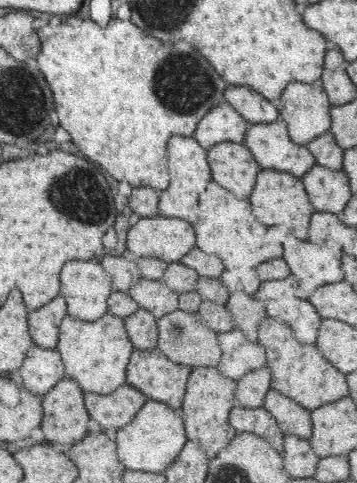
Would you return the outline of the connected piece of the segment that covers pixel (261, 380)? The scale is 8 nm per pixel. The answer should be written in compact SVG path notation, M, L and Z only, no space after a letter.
M268 366L252 370L237 380L234 395L241 407L256 409L262 407L270 387L272 372Z

